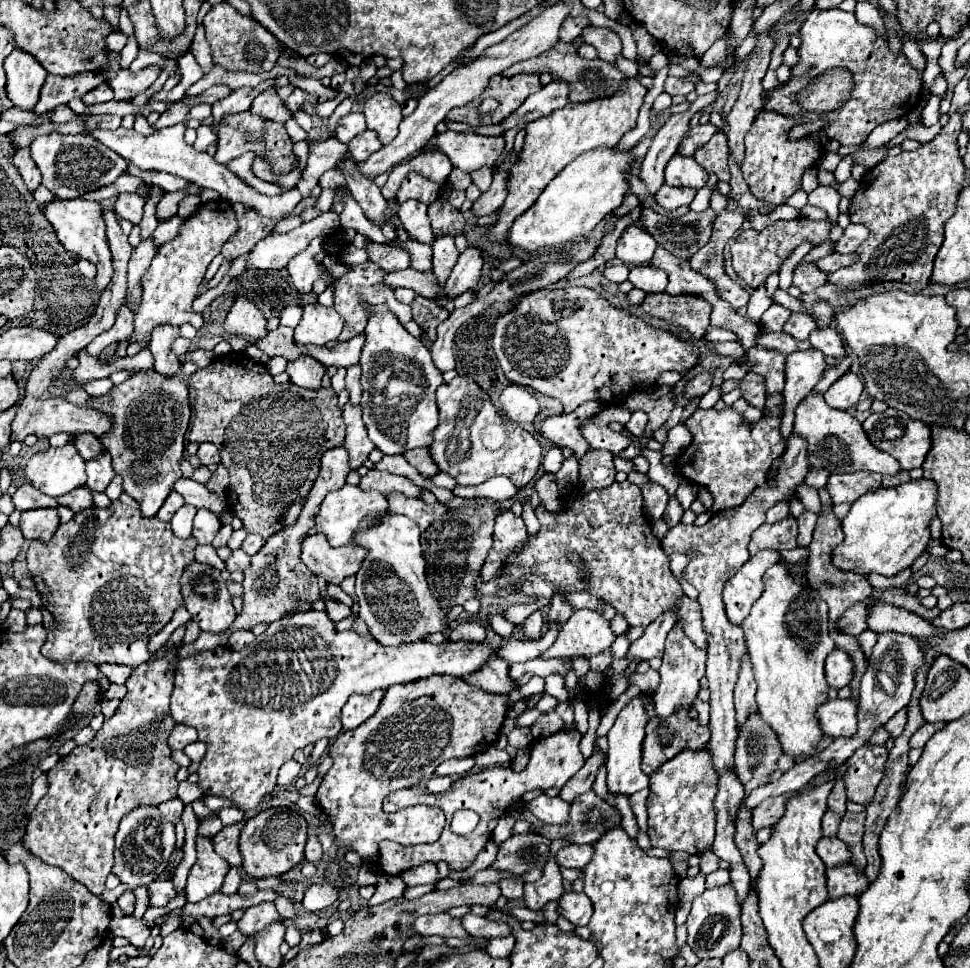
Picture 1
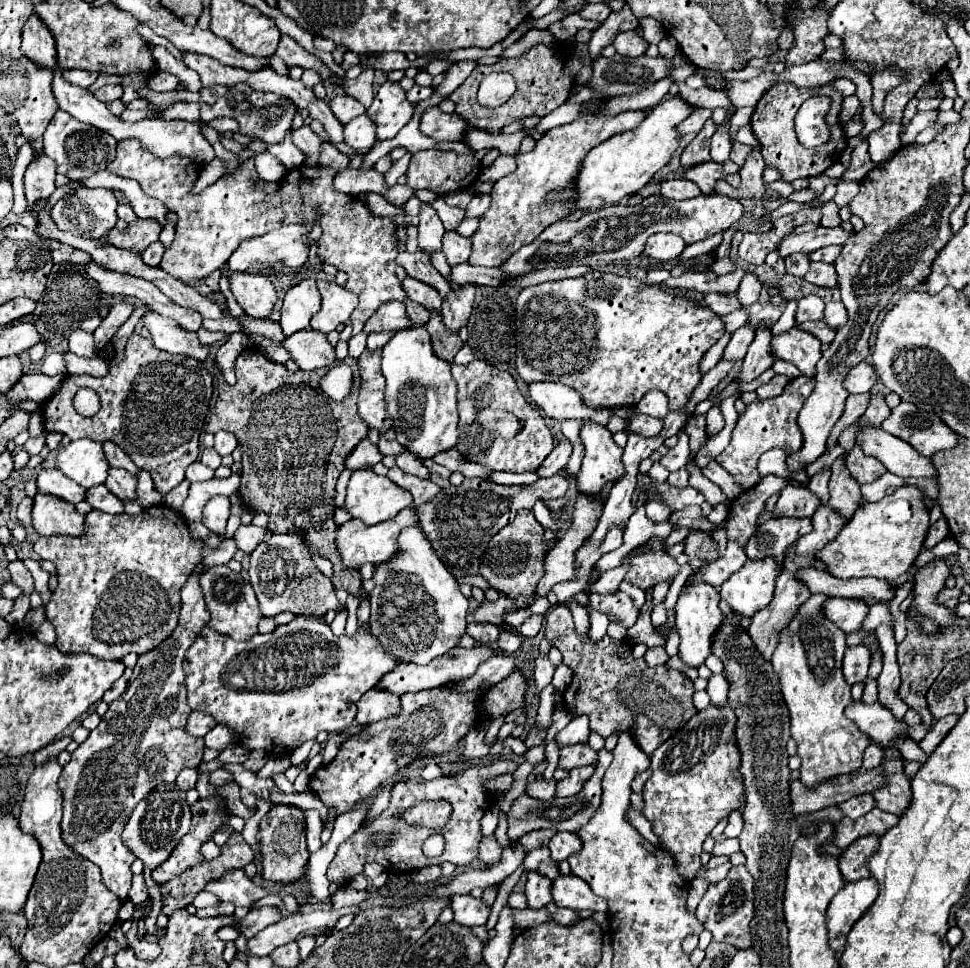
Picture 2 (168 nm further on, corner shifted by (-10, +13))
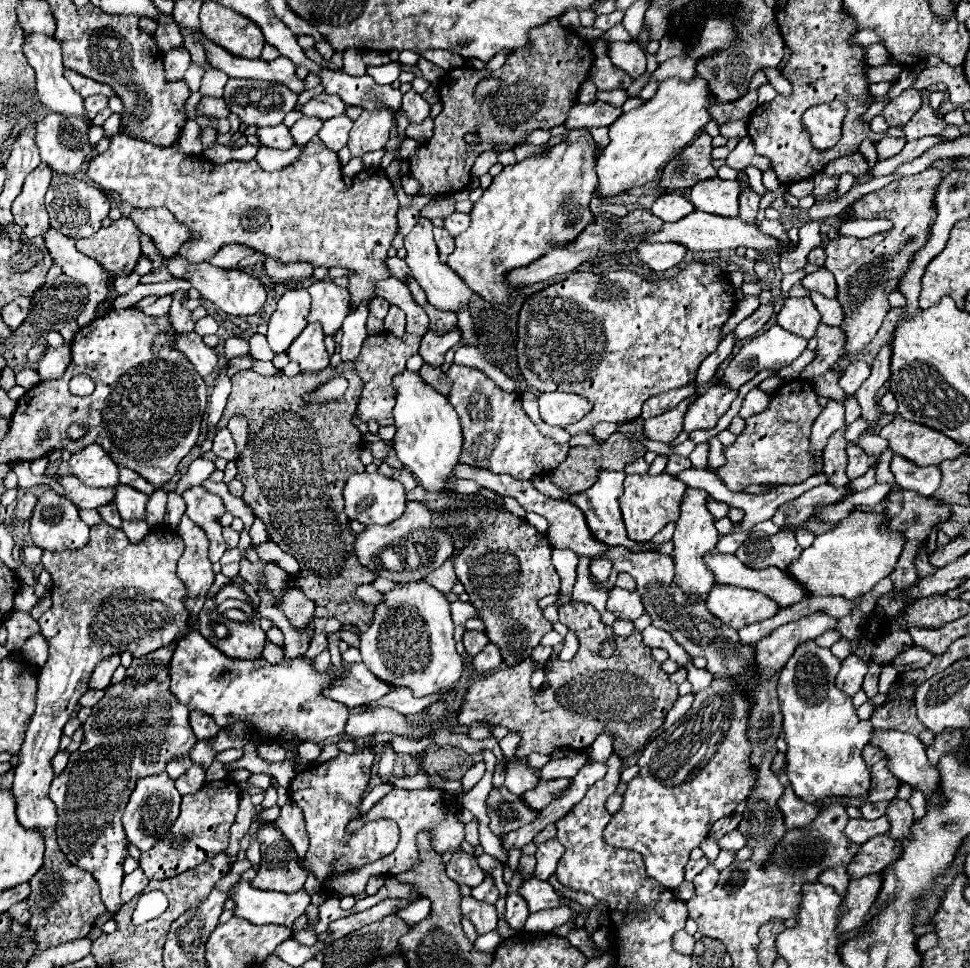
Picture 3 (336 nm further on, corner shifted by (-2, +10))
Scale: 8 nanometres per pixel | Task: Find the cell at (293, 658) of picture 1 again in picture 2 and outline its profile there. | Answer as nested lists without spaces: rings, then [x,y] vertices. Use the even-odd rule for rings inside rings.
[[[296,615],[290,623],[278,625],[272,633],[256,633],[246,641],[234,641],[210,625],[204,625],[194,645],[186,651],[184,673],[192,711],[208,713],[218,723],[228,725],[248,751],[274,749],[274,755],[288,755],[304,741],[316,739],[320,731],[348,729],[356,717],[356,701],[398,663],[400,661],[386,653],[366,625],[358,627],[354,635],[344,633],[336,637],[324,617]]]

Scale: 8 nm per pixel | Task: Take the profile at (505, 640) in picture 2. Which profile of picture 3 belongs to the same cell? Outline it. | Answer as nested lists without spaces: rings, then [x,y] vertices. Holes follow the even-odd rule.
[[[486,644],[486,648],[482,652],[478,652],[478,656],[474,656],[474,660],[472,660],[474,674],[478,674],[478,676],[488,676],[500,664],[502,664],[502,656],[498,654],[498,648],[494,644]]]

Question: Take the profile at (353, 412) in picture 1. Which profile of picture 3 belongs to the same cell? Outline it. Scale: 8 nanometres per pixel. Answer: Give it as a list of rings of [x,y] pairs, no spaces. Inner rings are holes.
[[[390,332],[368,336],[364,340],[362,352],[354,360],[354,368],[358,370],[360,378],[364,380],[364,390],[362,390],[360,404],[358,404],[358,414],[360,414],[362,422],[376,420],[380,426],[394,424],[392,408],[396,404],[396,390],[392,386],[392,380],[394,380],[394,376],[402,374],[402,370],[406,370],[406,360],[418,352],[418,342],[420,342],[420,336],[416,336],[416,334],[404,334],[402,338],[398,338]]]

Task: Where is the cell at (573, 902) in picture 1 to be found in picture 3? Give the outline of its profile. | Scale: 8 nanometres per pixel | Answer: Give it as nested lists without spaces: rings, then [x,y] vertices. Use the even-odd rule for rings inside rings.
[[[530,878],[526,882],[520,884],[518,894],[524,898],[524,902],[528,904],[528,912],[534,914],[538,910],[546,910],[546,908],[554,908],[554,906],[562,906],[562,896],[550,886],[550,882],[542,882],[538,878]]]

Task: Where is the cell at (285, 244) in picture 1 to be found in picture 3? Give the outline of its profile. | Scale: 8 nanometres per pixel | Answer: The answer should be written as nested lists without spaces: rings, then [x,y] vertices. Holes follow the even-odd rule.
[[[226,244],[208,260],[208,264],[228,270],[228,268],[236,268],[240,258],[246,258],[246,256],[250,256],[250,254],[246,254],[246,250],[242,250],[242,244]]]

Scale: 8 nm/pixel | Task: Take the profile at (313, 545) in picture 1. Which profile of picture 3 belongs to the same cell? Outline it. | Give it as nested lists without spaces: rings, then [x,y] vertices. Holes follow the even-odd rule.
[[[408,502],[402,518],[386,526],[368,526],[362,534],[356,536],[356,556],[362,566],[392,582],[420,580],[432,570],[440,568],[448,558],[452,558],[452,554],[452,536],[434,526],[432,510],[424,502]]]

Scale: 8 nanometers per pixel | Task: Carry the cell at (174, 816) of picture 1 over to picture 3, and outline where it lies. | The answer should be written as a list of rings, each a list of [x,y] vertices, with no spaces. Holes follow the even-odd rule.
[[[174,758],[174,760],[170,760],[168,762],[168,766],[166,766],[166,772],[170,774],[170,778],[178,778],[178,776],[182,776],[188,768],[192,766],[192,760],[190,758]]]

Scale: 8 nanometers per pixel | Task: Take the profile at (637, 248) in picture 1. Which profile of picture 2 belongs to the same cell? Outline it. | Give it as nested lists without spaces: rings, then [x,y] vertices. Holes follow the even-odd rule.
[[[654,233],[648,237],[646,245],[644,245],[644,255],[654,257],[658,261],[670,261],[674,257],[678,257],[684,251],[686,243],[684,239],[678,239],[678,235],[670,235],[670,233]]]

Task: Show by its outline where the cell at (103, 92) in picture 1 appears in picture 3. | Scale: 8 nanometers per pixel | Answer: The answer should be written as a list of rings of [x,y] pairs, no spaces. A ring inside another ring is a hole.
[[[88,96],[84,100],[84,116],[88,120],[92,120],[100,110],[104,110],[108,106],[108,98],[106,96]]]

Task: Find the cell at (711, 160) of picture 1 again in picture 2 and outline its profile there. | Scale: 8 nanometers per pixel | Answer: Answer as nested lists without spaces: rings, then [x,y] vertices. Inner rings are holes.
[[[734,141],[732,143],[732,151],[730,151],[730,159],[736,163],[736,165],[744,165],[744,159],[746,159],[746,155],[748,155],[748,145],[742,145],[742,143],[738,143],[738,141]]]

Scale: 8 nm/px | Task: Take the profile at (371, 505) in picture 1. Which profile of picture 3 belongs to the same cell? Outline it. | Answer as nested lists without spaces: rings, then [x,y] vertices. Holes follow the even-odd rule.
[[[380,472],[368,474],[354,474],[348,478],[344,486],[344,500],[346,500],[346,514],[350,520],[358,520],[364,526],[370,524],[390,524],[396,518],[400,518],[406,510],[406,490],[404,486],[388,476],[382,476]]]

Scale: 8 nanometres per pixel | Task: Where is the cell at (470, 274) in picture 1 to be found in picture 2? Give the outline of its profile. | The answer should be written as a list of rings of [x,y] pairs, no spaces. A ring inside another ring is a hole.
[[[464,283],[458,289],[452,289],[452,293],[442,303],[442,319],[450,331],[458,331],[462,325],[466,325],[468,315],[472,311],[472,301],[476,295],[474,283]]]

